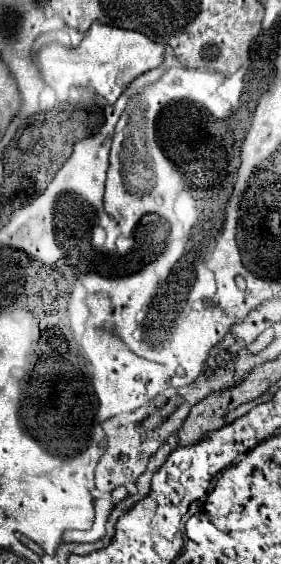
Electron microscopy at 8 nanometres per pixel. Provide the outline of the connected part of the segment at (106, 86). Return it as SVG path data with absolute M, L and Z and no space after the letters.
M94 22L90 30L84 34L84 40L78 44L78 48L66 48L62 44L46 44L42 50L36 52L34 60L38 64L38 70L42 72L42 78L56 92L58 92L58 82L60 88L90 86L96 94L104 96L110 104L114 104L132 80L136 80L138 76L142 76L152 68L158 68L164 62L164 46L152 42L148 36L140 32Z

